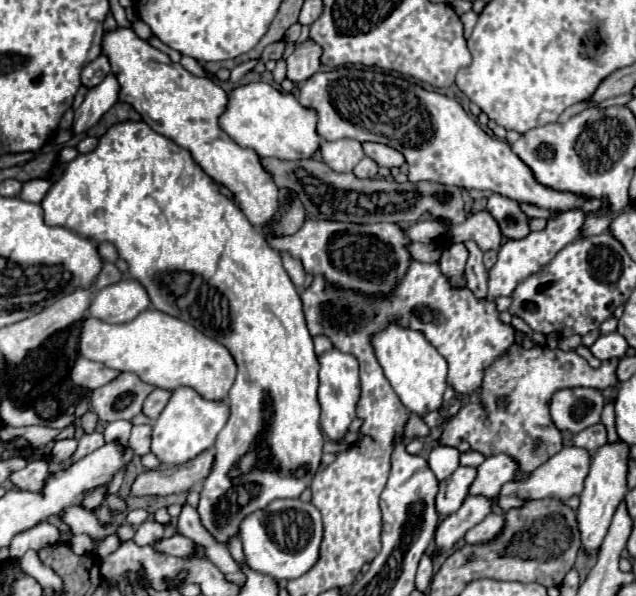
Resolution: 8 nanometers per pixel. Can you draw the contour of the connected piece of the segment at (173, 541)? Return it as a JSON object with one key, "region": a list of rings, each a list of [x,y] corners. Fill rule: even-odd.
{"region":[[[185,536],[163,538],[155,544],[155,548],[163,554],[169,554],[169,556],[179,556],[179,558],[195,556],[195,542],[191,542],[191,538],[185,538]]]}

